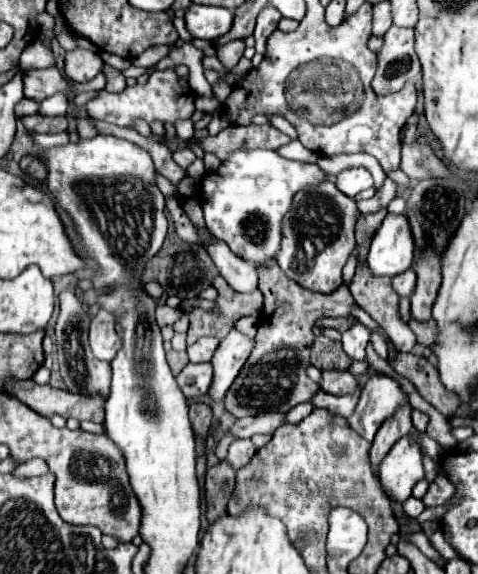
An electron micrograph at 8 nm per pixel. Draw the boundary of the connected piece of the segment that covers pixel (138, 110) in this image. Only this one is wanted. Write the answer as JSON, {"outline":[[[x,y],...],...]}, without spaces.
{"outline":[[[169,68],[163,72],[153,72],[147,80],[147,84],[135,84],[131,88],[125,88],[121,94],[111,94],[111,92],[101,92],[95,100],[87,102],[87,112],[91,118],[105,120],[115,126],[131,128],[135,120],[145,120],[147,124],[153,124],[153,120],[159,120],[163,124],[175,124],[179,120],[191,118],[195,111],[193,92],[189,88],[183,88],[179,84],[177,74]]]}

